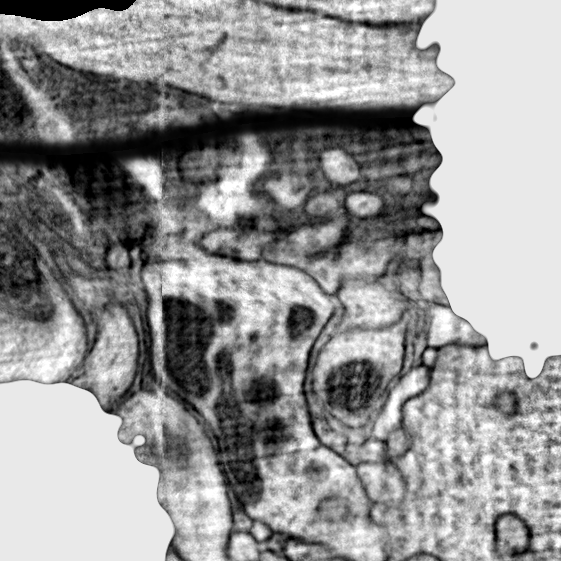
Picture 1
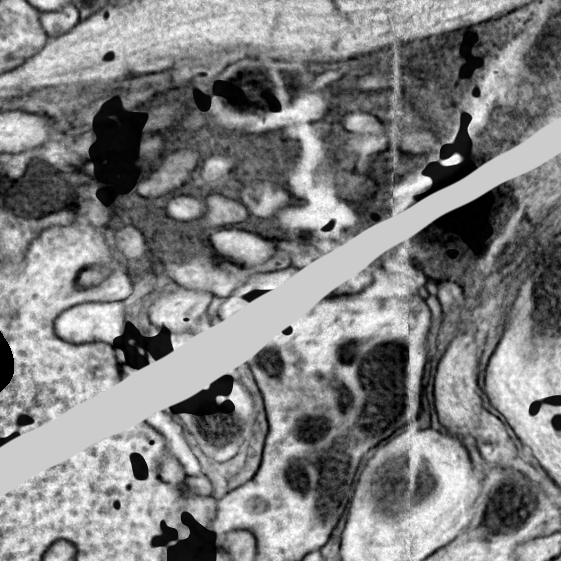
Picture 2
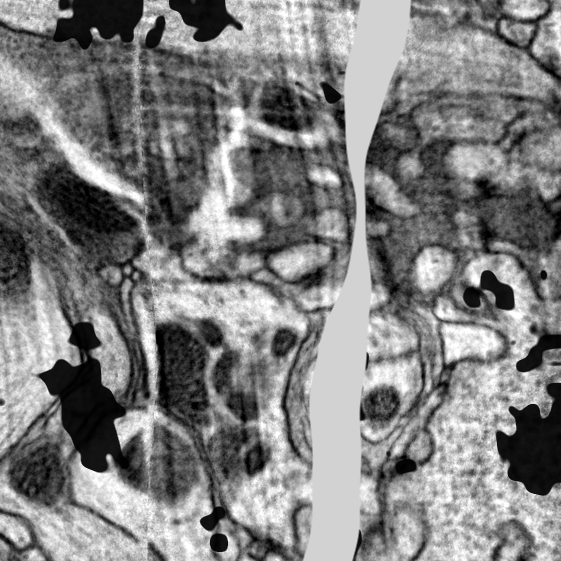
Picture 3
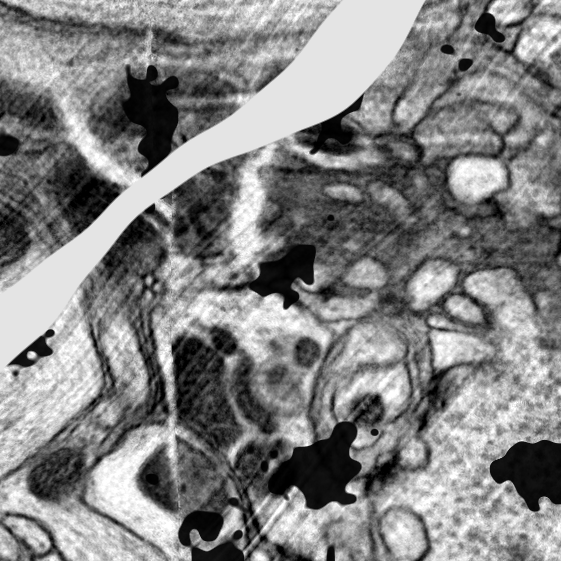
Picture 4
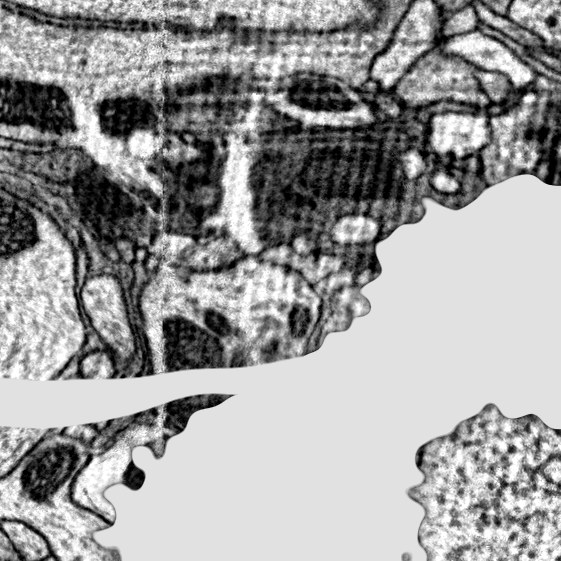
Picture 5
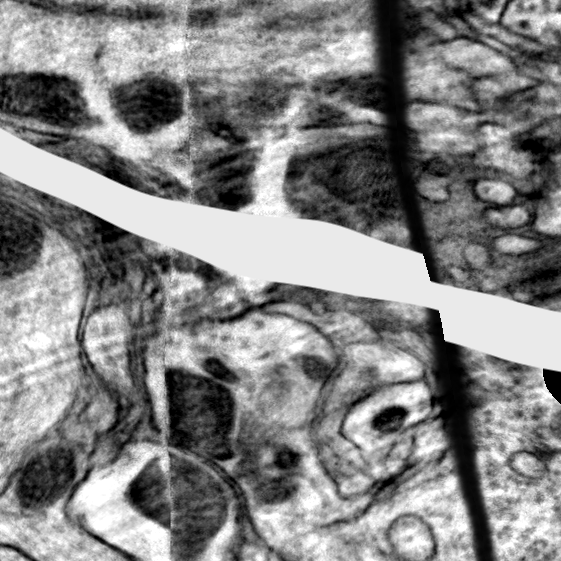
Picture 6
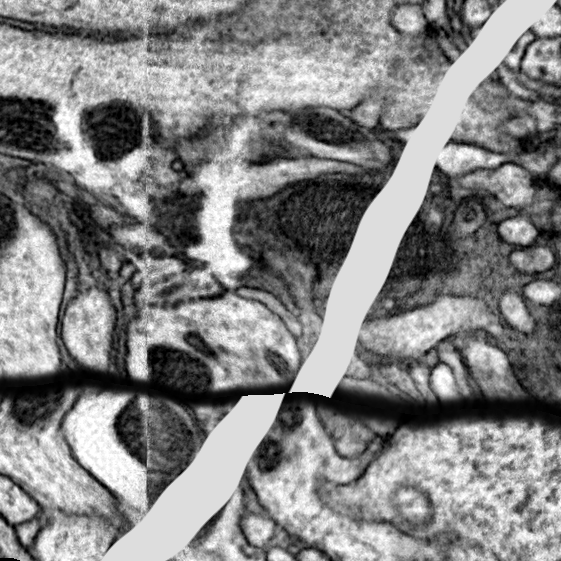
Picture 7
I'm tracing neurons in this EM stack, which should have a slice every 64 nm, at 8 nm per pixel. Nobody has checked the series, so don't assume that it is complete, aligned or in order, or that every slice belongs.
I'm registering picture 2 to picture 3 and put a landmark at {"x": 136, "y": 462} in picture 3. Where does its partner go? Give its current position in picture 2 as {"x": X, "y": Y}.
{"x": 423, "y": 485}

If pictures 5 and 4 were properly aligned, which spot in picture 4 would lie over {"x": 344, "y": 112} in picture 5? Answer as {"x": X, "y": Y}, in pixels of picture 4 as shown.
{"x": 364, "y": 157}

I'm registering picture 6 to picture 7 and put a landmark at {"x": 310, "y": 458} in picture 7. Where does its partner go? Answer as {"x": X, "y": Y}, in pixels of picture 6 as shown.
{"x": 309, "y": 496}

